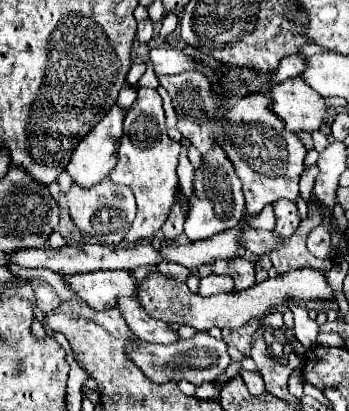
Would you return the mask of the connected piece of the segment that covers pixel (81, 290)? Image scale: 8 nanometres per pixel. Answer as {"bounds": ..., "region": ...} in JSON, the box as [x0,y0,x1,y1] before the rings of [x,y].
{"bounds":[63,270,137,310],"region":[[[125,270],[83,272],[73,276],[63,276],[63,282],[79,298],[83,298],[93,310],[113,308],[117,304],[117,298],[121,296],[137,298],[137,282]]]}

